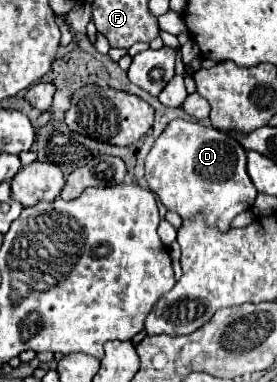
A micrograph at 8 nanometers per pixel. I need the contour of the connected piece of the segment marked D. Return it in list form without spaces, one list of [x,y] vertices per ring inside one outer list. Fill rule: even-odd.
[[[169,122],[145,160],[145,178],[165,208],[175,210],[183,218],[201,210],[207,222],[221,232],[227,232],[229,222],[249,210],[257,196],[247,174],[247,152],[225,132],[201,122]]]

